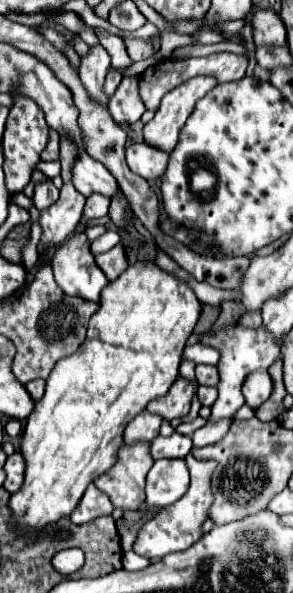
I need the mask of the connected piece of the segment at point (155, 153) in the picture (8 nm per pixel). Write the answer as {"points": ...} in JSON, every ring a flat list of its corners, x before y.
{"points":[[145,141,131,143,125,153,127,153,127,165,131,167,131,171,135,171,137,175,141,175,147,181,159,179,167,169,169,153,157,147,151,147]]}

